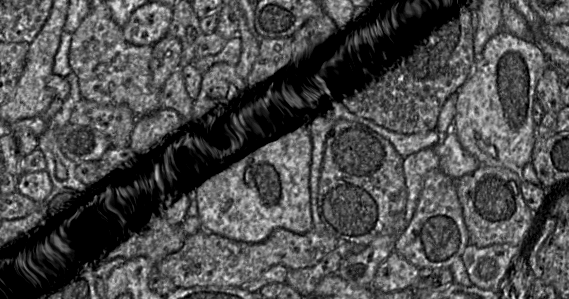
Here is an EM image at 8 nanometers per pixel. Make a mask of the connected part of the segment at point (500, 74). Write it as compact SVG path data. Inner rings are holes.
M501 31L487 41L473 75L457 93L454 131L465 151L483 166L521 170L531 160L535 143L533 119L536 85L550 65L535 42Z

